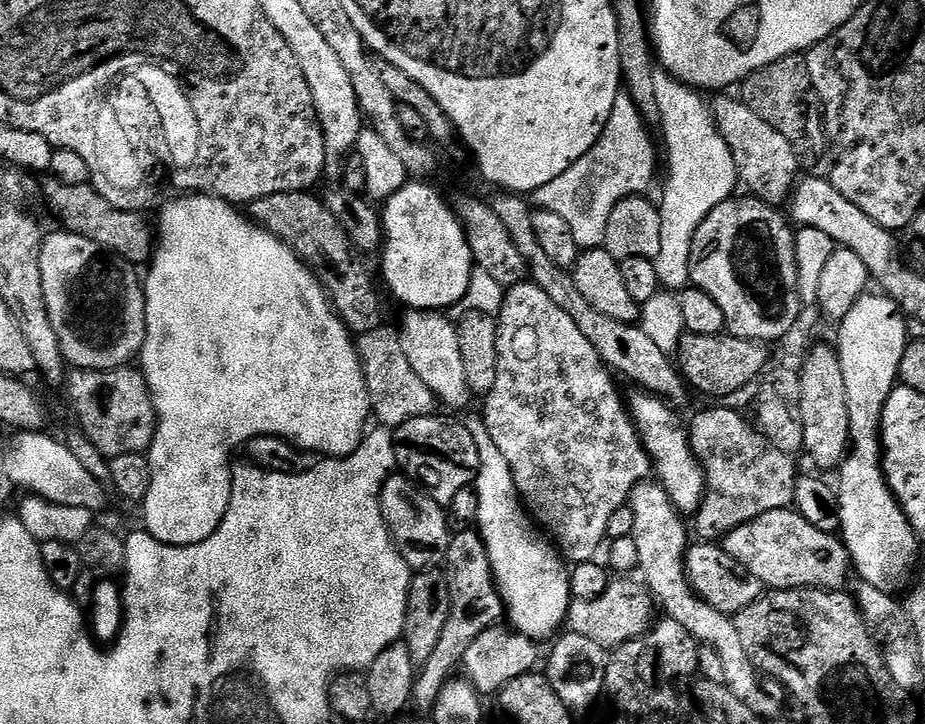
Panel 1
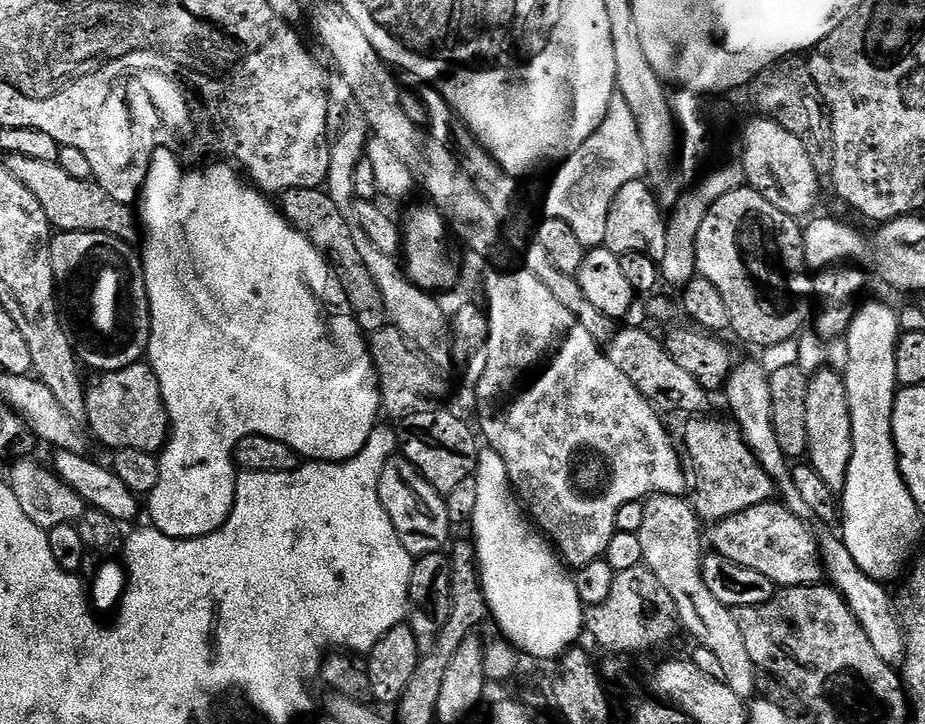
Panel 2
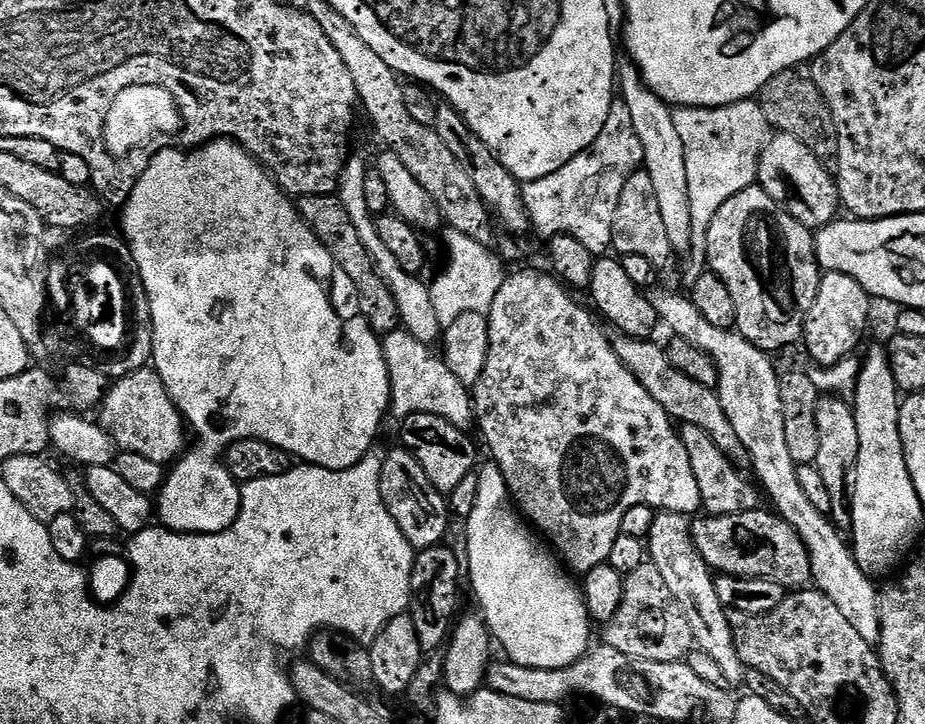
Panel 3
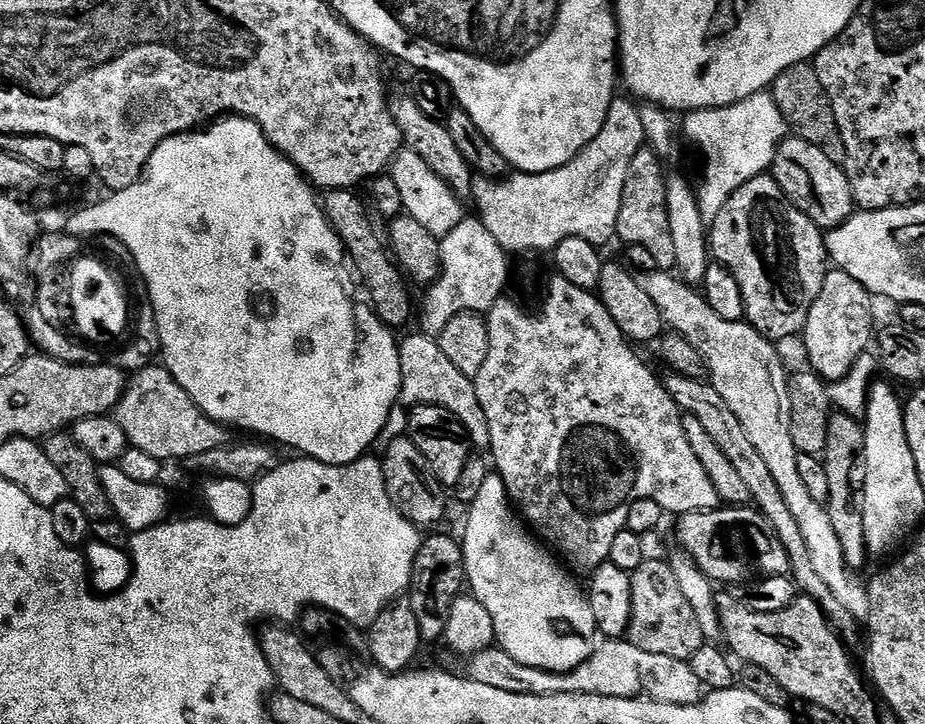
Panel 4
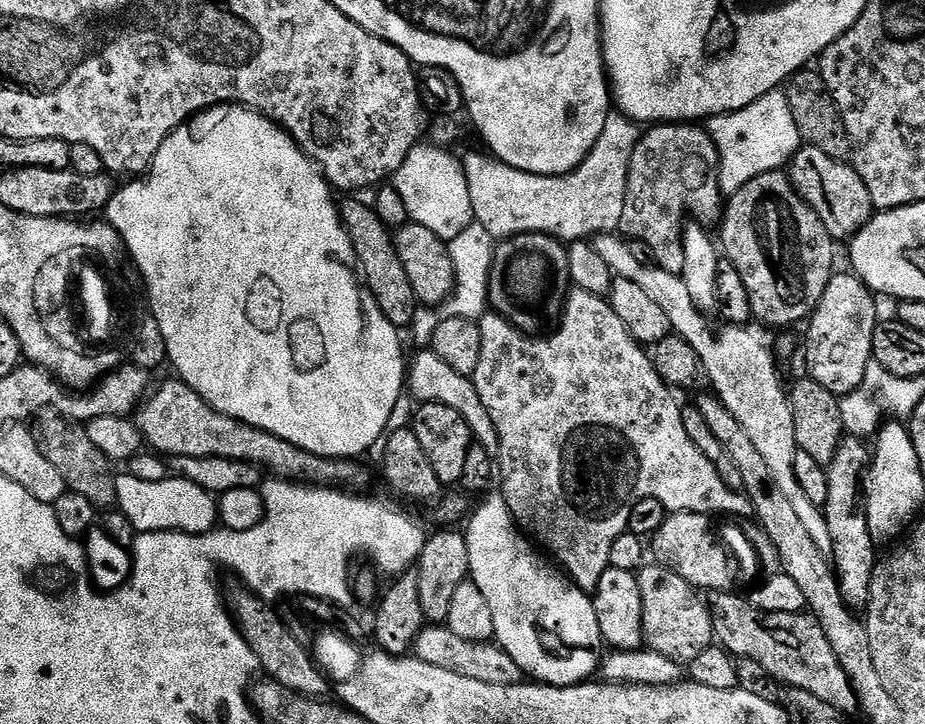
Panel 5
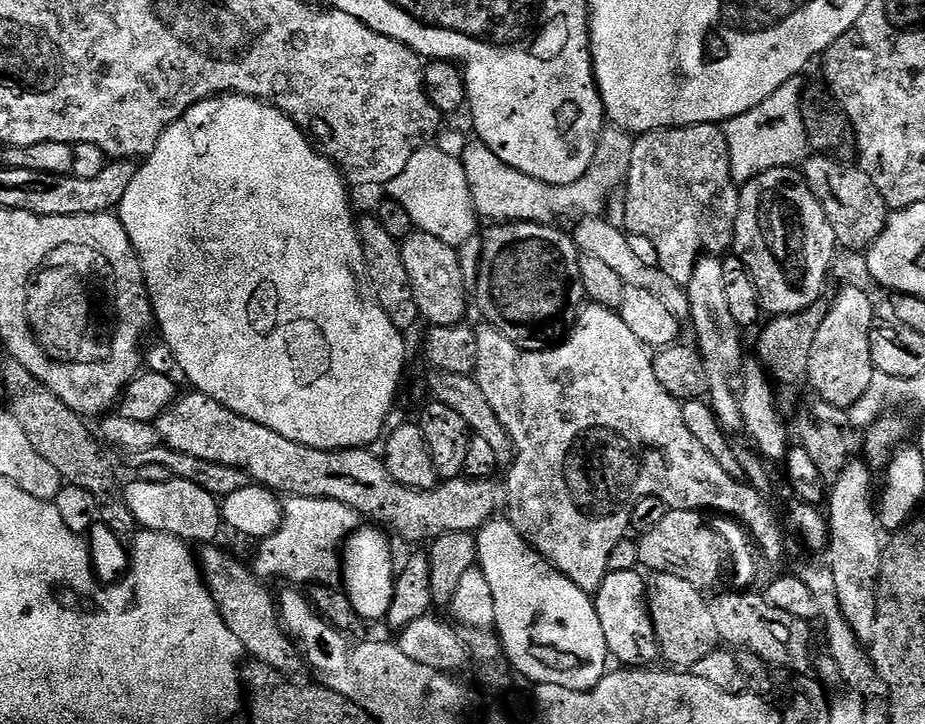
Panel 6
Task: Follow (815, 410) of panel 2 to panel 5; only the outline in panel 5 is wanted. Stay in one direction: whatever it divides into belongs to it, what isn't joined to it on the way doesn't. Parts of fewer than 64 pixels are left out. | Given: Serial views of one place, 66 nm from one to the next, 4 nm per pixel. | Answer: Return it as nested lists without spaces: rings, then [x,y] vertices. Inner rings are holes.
[[[845,435],[840,441],[832,463],[827,465],[830,494],[823,507],[833,543],[830,559],[836,569],[836,580],[840,583],[842,598],[853,610],[867,609],[872,594],[874,570],[878,563],[878,541],[871,534],[867,510],[862,503],[862,485],[865,483],[873,457],[869,445],[867,448],[864,444],[867,443],[859,436]]]

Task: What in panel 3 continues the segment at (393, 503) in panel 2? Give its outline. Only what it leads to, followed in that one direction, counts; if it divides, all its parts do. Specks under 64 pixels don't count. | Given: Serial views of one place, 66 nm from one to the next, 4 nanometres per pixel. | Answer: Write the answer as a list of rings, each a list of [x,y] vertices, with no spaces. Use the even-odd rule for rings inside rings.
[[[396,446],[393,452],[383,453],[384,461],[380,471],[382,502],[390,510],[390,518],[398,522],[402,534],[411,542],[413,549],[435,548],[448,532],[450,519],[449,501],[426,478],[426,470],[418,463],[418,458],[403,446]]]

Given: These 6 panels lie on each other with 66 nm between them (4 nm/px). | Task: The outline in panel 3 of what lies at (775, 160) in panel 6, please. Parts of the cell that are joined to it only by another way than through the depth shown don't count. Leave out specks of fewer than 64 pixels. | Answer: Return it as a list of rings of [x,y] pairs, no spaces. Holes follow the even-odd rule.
[[[755,99],[727,104],[721,108],[676,108],[674,126],[682,134],[686,150],[686,182],[690,182],[690,226],[692,250],[684,264],[685,285],[691,286],[706,270],[704,247],[714,214],[734,194],[753,187],[760,155],[770,139],[770,125],[762,106]]]

